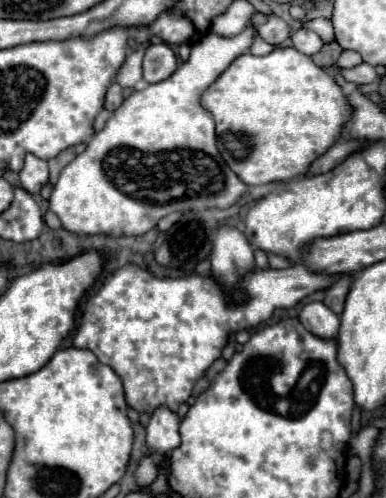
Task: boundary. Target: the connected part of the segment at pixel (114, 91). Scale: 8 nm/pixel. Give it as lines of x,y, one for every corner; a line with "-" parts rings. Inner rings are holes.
112,84
110,88
108,88
108,94
106,94
106,108
108,110
114,110
114,108
118,108
118,104
122,104
122,100
124,100
124,96
122,96
122,86
120,84

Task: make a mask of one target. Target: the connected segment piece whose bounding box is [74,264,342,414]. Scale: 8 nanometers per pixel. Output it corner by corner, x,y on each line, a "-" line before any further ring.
128,264
110,276
102,290
88,300
82,322
74,334
74,346
92,350
102,364
108,364
124,380
128,406
148,414
158,406
178,410
178,406
190,398
194,382
212,366
216,358
220,358
230,332
248,330
266,322
276,308
292,308
308,294
330,288
340,276
342,274
312,272
306,264
294,264
286,270
256,268
254,272
246,274
242,282
248,290
248,302
232,306
228,298
224,298
224,292
214,282
214,278
198,274
186,278
154,278
140,266

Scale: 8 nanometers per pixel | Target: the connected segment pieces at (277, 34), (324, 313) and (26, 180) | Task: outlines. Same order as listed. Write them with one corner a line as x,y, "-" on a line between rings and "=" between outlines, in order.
270,16
268,22
258,28
258,34
260,34
268,44
278,46
278,44
282,44
282,42
290,36
290,30
288,30
288,24
286,24
282,18
=
308,302
298,314
302,326
320,338
336,338
340,318
322,302
=
28,154
24,168
20,170
20,182
22,182
24,190
28,190
30,194
38,194
42,190
42,186
48,182
46,160
40,160
34,154

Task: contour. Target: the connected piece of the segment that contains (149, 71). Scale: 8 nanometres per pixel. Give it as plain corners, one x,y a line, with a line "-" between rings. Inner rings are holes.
152,44
144,54
144,80
154,84
166,80
178,68
178,58
168,44

